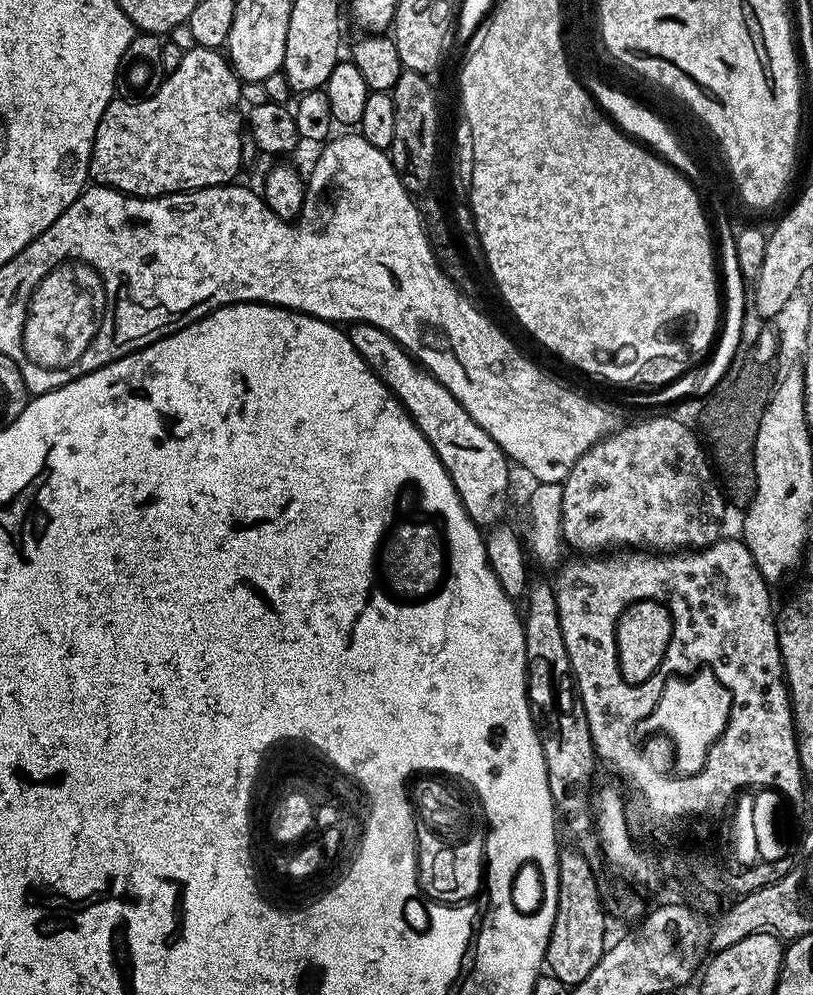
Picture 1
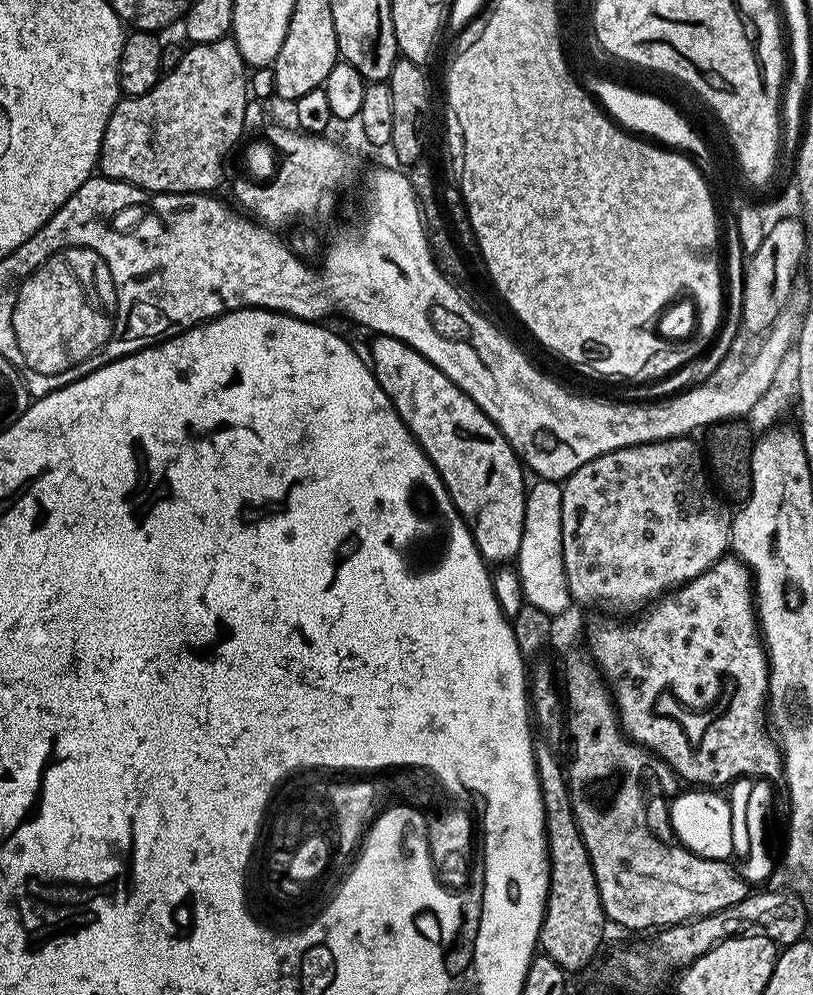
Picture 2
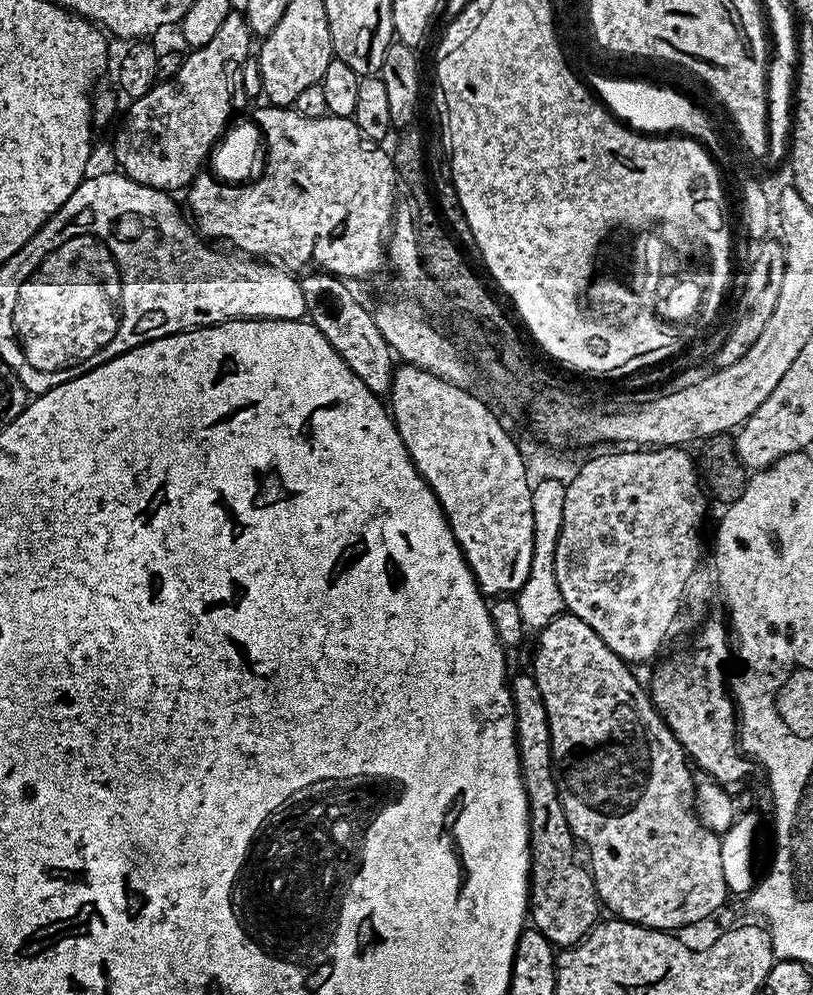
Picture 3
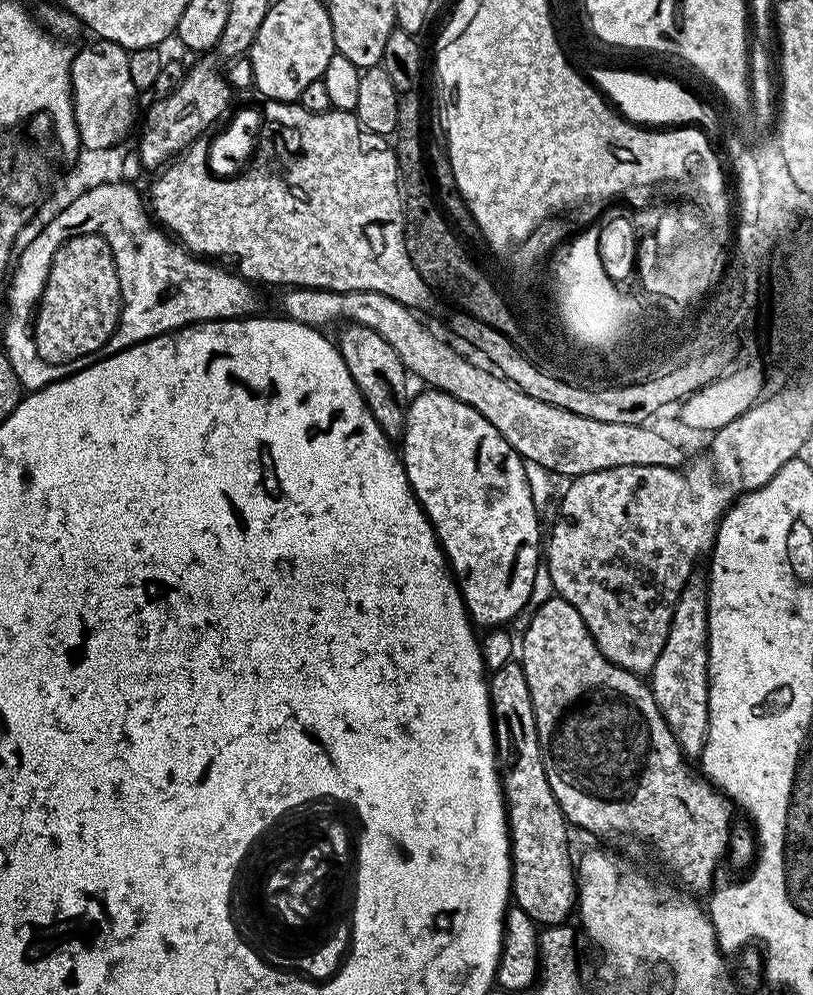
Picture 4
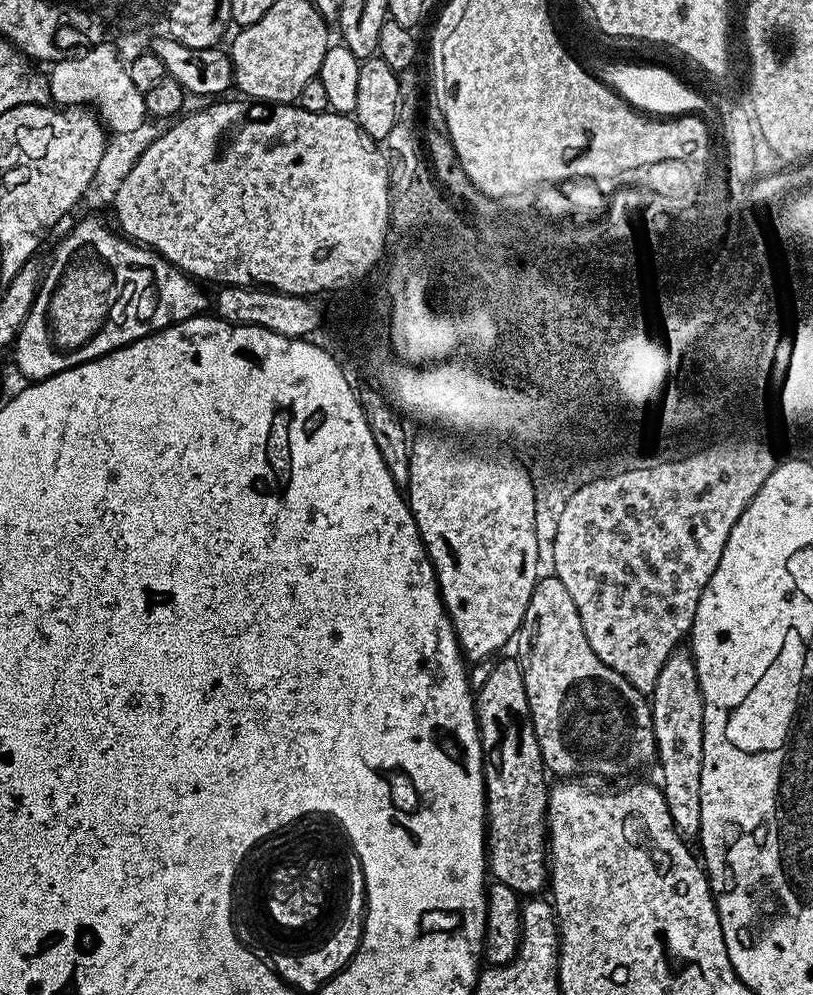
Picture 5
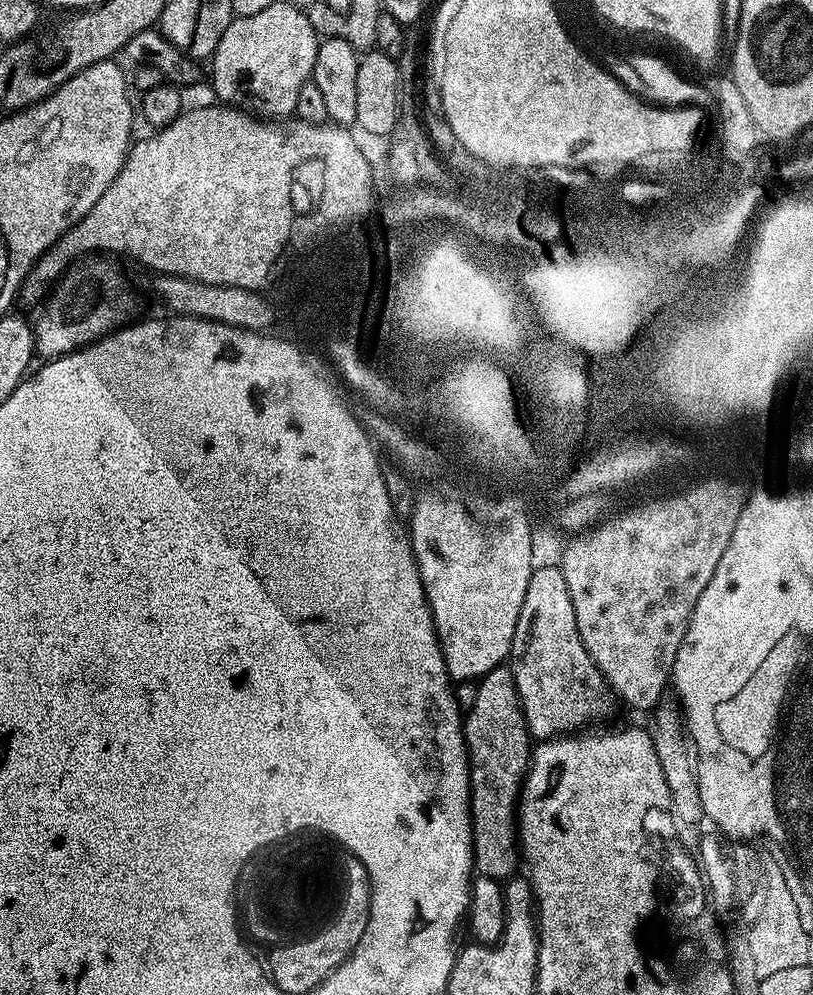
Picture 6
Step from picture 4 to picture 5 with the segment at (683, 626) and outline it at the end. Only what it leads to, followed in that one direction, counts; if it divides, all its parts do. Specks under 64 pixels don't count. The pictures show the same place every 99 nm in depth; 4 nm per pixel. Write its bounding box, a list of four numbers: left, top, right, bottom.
[649,647,704,837]

